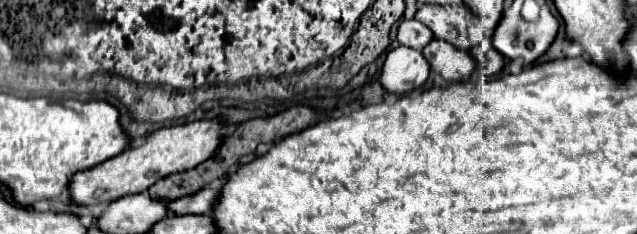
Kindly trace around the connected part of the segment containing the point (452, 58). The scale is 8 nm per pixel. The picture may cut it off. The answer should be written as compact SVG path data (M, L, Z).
M433 40L429 46L423 48L423 56L431 66L431 72L439 74L445 82L465 82L469 80L475 60L469 52L457 50L443 40Z

